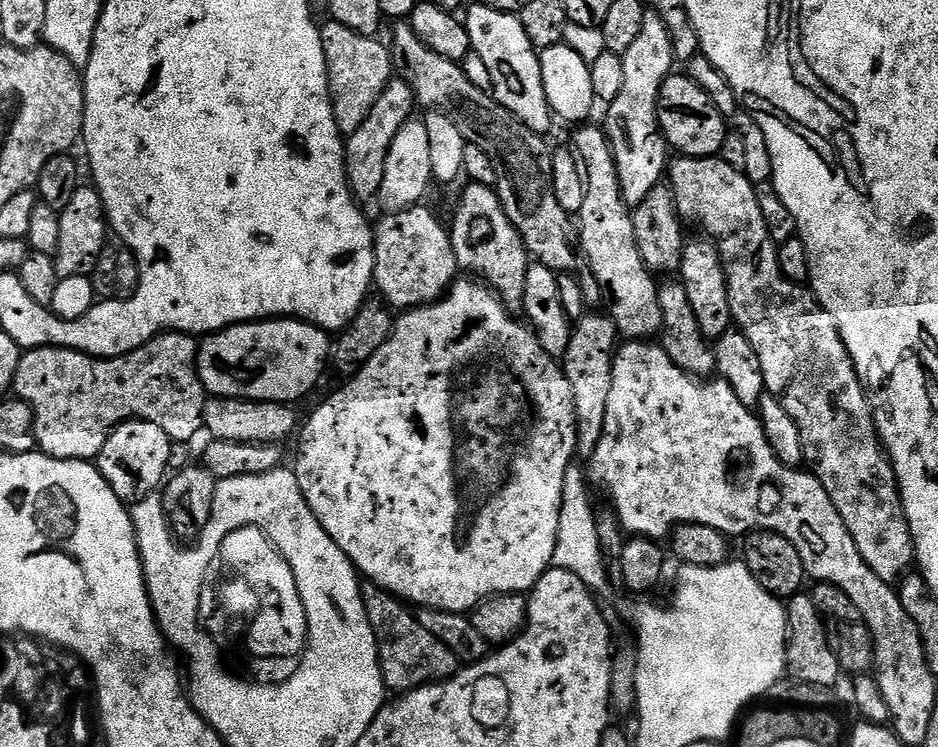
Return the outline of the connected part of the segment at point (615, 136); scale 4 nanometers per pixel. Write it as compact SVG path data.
M645 11L642 31L622 57L622 91L606 108L606 135L614 154L624 201L630 206L640 204L646 194L654 190L654 186L662 183L670 164L670 149L660 132L658 98L662 84L668 76L673 75L672 64L676 63L677 58L672 49L670 30L666 30L666 22L662 22L657 12Z

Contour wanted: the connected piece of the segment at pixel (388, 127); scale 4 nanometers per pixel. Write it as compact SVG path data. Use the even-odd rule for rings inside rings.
M393 78L386 86L382 98L370 110L370 118L358 126L344 141L344 169L348 175L348 186L357 201L375 201L382 190L382 177L386 175L386 154L390 154L390 146L397 136L398 130L406 126L408 120L413 119L417 111L416 95L408 83L399 78Z

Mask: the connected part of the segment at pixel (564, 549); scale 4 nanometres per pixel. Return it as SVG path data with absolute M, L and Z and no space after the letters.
M578 466L574 472L566 470L566 478L562 486L562 506L558 514L558 538L554 546L552 567L574 574L588 587L589 592L601 594L600 592L608 588L608 568L604 565L605 553L598 542L598 530L596 529L598 514L596 510L592 510L588 488L590 489L590 484L586 479L583 467Z

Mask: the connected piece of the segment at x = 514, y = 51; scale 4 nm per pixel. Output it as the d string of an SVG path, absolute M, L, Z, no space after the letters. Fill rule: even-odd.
M476 2L470 8L467 9L466 23L472 52L477 56L475 59L486 66L491 95L495 96L499 104L506 106L514 118L530 126L530 130L548 134L554 115L543 90L540 57L537 49L532 47L530 38L526 38L526 30L522 30L519 15L494 10L482 2Z

